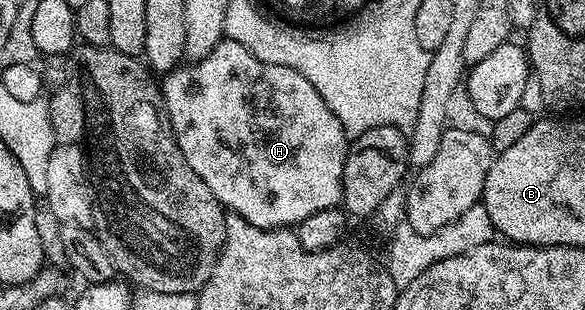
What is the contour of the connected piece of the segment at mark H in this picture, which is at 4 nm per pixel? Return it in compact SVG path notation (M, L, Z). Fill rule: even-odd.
M224 37L218 42L216 49L212 49L212 53L208 53L208 57L191 62L189 65L179 65L163 79L166 80L161 80L160 83L162 103L166 118L170 120L170 130L173 131L174 139L184 153L184 161L188 161L188 165L192 165L192 169L196 169L200 181L204 181L204 185L208 185L208 189L212 189L212 193L223 208L244 217L244 221L257 227L290 229L300 221L304 221L304 217L312 217L312 213L318 213L320 209L332 209L341 204L348 136L340 125L336 113L332 113L332 109L328 109L328 105L324 105L324 97L320 97L320 93L316 93L316 89L312 89L309 81L305 77L300 77L300 73L296 73L296 69L288 69L284 65L268 65L264 61L260 61L260 57L252 57L252 53L248 53L248 49L244 49L244 45L236 45L236 41Z

